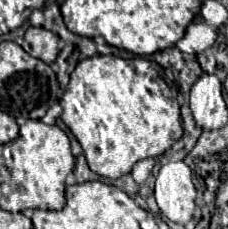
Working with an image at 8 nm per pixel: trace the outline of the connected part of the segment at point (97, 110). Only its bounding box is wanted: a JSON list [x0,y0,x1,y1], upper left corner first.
[59,55,183,179]

